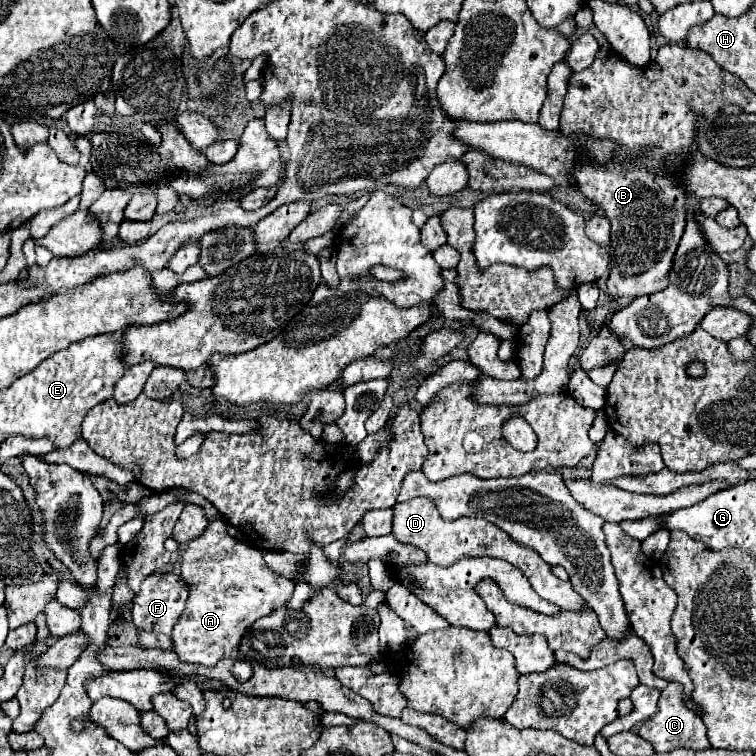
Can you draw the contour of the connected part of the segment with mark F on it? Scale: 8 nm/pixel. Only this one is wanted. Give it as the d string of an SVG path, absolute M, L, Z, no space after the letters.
M152 572L148 574L142 584L140 590L134 598L134 608L132 608L132 620L134 626L144 630L144 632L156 632L156 634L172 634L174 624L178 622L184 604L188 598L188 586L184 582L184 578L176 572Z

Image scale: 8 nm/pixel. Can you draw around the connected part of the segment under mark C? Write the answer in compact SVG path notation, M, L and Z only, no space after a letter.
M670 682L662 694L660 694L660 700L658 700L658 710L652 718L648 718L642 728L640 728L640 736L644 740L648 740L656 752L672 752L676 750L678 746L680 748L690 748L690 750L706 750L710 748L710 742L706 738L706 726L704 722L700 720L700 716L696 712L692 712L684 702L682 702L682 696L684 696L684 690L682 690L682 684L678 682Z

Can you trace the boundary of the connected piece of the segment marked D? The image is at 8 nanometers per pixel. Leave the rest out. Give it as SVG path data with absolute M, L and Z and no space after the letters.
M414 498L408 502L398 502L394 504L394 524L392 524L392 534L398 542L402 544L412 544L422 548L428 554L428 560L436 566L452 566L454 562L464 558L476 558L476 556L492 556L492 558L500 558L506 560L510 564L514 564L532 584L534 592L564 608L564 610L578 610L584 606L584 600L580 600L578 594L574 594L574 590L570 588L570 582L562 582L560 578L556 578L550 570L550 566L538 556L536 550L530 550L530 546L518 544L514 542L510 536L506 536L504 530L496 528L494 524L482 520L482 518L458 518L454 522L446 522L440 518L436 506L432 504L430 498Z

